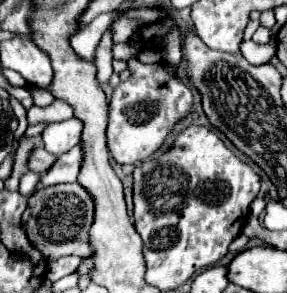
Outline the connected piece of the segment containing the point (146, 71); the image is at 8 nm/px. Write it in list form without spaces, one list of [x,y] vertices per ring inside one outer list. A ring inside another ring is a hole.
[[[130,59],[128,69],[132,71],[130,79],[122,81],[114,89],[106,135],[108,135],[108,149],[116,159],[116,163],[138,165],[150,159],[154,153],[158,153],[166,137],[174,131],[174,127],[190,115],[194,95],[192,89],[166,63],[144,65],[136,59]]]

